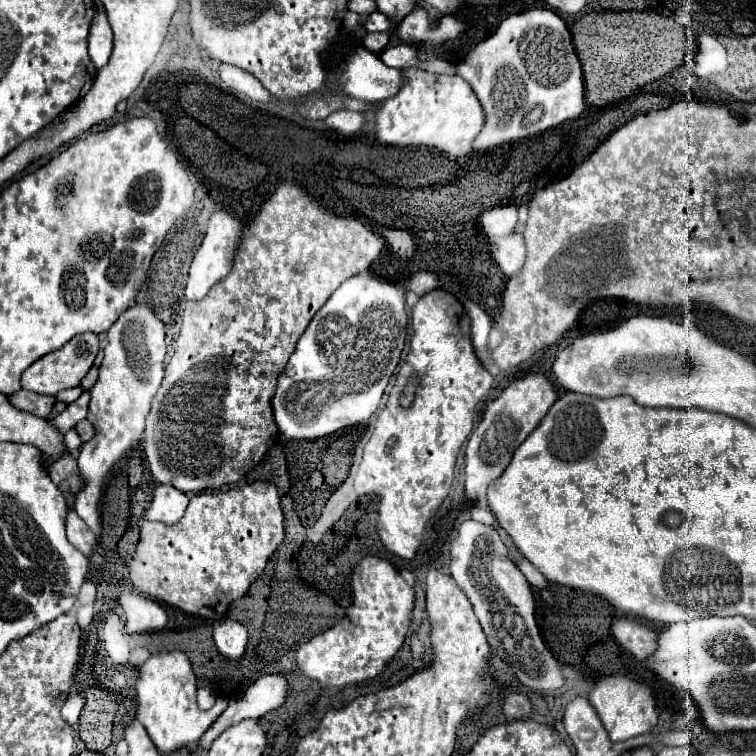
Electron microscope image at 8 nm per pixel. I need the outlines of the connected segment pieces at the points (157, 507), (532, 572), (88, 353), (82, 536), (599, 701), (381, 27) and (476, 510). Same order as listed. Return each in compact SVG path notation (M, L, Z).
M158 485L152 495L152 503L146 511L146 519L160 521L164 525L174 525L182 519L188 507L188 495L170 485Z
M520 559L520 561L516 561L516 567L522 571L522 575L528 579L528 583L530 583L532 587L538 587L538 589L540 589L540 587L546 585L546 579L542 577L542 573L540 573L532 563Z
M82 333L82 335L74 337L72 341L68 341L64 347L60 347L58 351L52 351L48 355L40 357L36 363L32 363L22 375L22 387L28 391L44 393L44 395L56 395L58 391L78 387L80 381L90 371L96 353L98 353L98 335Z
M68 509L68 513L66 513L66 535L68 535L68 541L78 551L82 551L86 557L92 553L92 549L96 545L96 537L88 529L88 525L84 525L84 521L80 521L80 517L76 517L76 511L72 511L72 509Z
M608 675L602 677L594 689L588 693L590 705L596 709L598 717L604 723L604 729L608 731L608 737L612 741L626 741L630 737L648 733L658 723L658 711L656 711L656 699L650 687L632 681L624 675Z
M370 13L364 21L362 21L362 27L364 31L371 32L381 32L390 29L390 19L384 15L384 13Z
M474 506L470 512L471 518L473 520L481 522L488 526L495 526L496 521L493 518L493 514L490 511Z

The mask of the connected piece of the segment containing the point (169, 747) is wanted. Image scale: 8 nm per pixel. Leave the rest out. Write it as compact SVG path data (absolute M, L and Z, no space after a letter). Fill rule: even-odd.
M180 651L154 653L138 669L136 719L146 727L150 739L164 755L170 755L182 745L194 745L206 733L210 723L214 723L222 715L222 711L228 707L228 699L222 697L222 699L216 699L212 709L200 711L196 705L196 679L194 677L196 675L192 671L188 657Z

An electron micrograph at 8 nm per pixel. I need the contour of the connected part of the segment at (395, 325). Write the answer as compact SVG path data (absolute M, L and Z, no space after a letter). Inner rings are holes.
M360 273L330 295L278 377L272 411L282 437L314 441L372 417L404 349L404 293L402 285Z

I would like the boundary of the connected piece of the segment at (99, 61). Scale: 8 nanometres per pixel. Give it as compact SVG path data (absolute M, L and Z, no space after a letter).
M100 5L96 7L96 15L92 19L92 27L90 27L90 35L88 35L88 53L90 53L90 59L96 65L96 69L106 65L108 57L112 53L112 29L110 29L110 25L106 21L106 13Z

